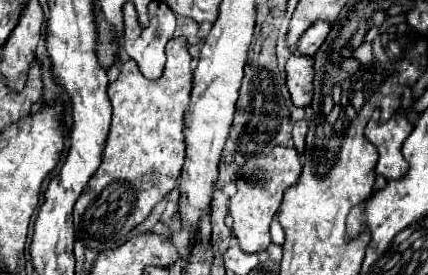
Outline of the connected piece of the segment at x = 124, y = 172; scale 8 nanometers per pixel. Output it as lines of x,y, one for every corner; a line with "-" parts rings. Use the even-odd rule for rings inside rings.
172,39
172,41
166,45
166,57
168,57
166,69
164,69
164,75
162,75
160,79
156,79
156,81
146,79
146,77
138,71
138,65
134,65
132,59
130,59
130,61
126,61
126,63
122,65
122,71
120,71
118,79
108,87
108,99
110,99
110,103
112,103
112,125
110,125
110,133
108,133
106,147
104,147
104,153
102,153
102,165
100,165
98,171
92,175
90,183
86,185
86,189
82,191
82,195
78,197
76,207
74,207
74,237
76,237
76,241
82,241
86,249
98,249
98,251
100,251
100,249
110,249
114,243
118,243
122,237
126,237
138,223
142,223
142,221
150,215
152,207
154,207
168,191
172,191
172,189
176,187
176,179
178,179
178,175
180,175
180,171
182,171
184,149
186,149
186,147
184,147
184,115
186,115
186,107
188,107
188,103
190,103
190,91
192,91
192,71
190,71
190,61
192,61
192,57
190,57
190,53
188,53
188,49
186,49
186,41
184,41
184,39

